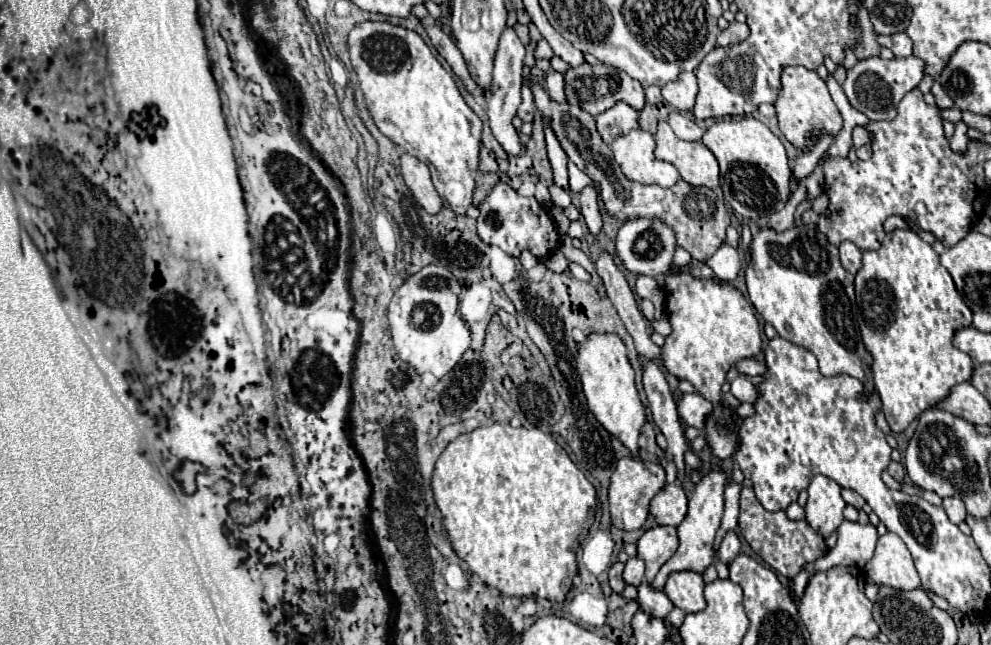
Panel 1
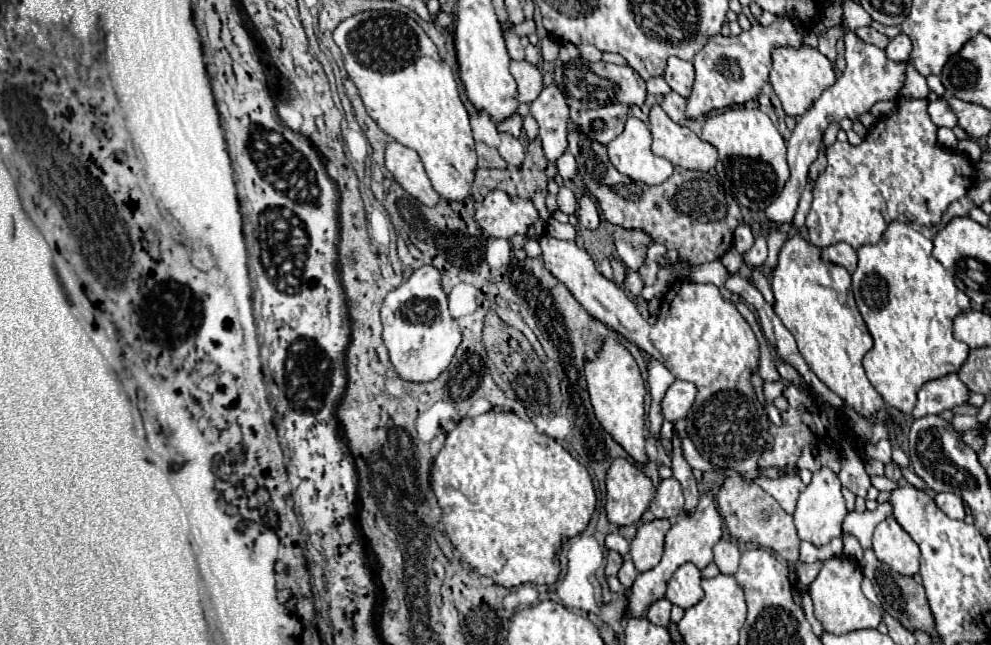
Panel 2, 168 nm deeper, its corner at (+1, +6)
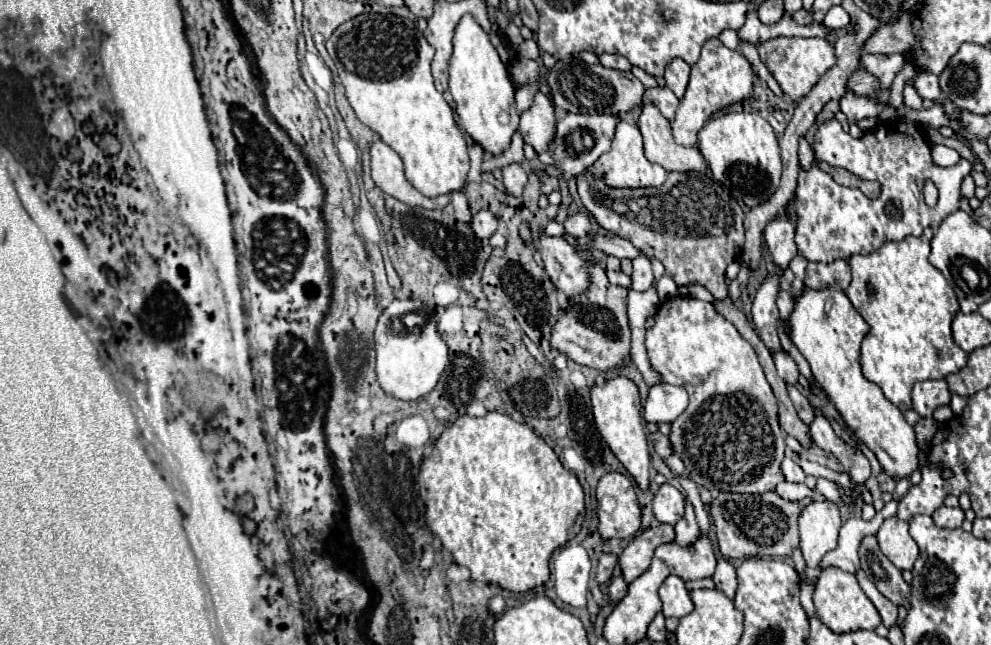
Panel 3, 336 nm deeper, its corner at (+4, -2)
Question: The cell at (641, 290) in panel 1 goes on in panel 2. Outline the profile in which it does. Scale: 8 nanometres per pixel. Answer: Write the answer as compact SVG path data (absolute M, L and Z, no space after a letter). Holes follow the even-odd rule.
M629 271L629 273L627 273L627 277L625 277L623 287L625 287L625 289L631 293L631 295L639 295L639 293L641 293L641 289L643 289L643 281L641 281L639 273Z

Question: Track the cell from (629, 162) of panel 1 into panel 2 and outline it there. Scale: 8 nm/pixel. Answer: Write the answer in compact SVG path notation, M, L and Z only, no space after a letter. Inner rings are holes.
M637 117L627 119L625 131L615 137L607 149L617 171L629 175L633 181L661 185L673 173L673 165L667 159L651 153L651 131Z

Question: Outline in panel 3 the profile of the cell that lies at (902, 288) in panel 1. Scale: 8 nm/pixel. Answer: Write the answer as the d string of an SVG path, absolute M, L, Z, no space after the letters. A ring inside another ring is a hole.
M922 237L886 241L876 253L848 259L852 283L846 297L870 325L862 341L862 371L880 385L886 399L900 411L912 407L912 385L926 379L944 379L966 365L964 353L952 339L950 323L958 313L958 299L944 275L928 261L930 243Z

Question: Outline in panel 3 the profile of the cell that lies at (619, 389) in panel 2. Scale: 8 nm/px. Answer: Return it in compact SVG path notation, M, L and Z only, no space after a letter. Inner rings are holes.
M616 377L606 381L602 387L592 387L592 411L596 419L596 427L612 453L616 453L618 461L628 469L628 473L634 477L638 487L642 491L648 491L650 483L650 455L648 455L648 443L642 427L642 405L640 405L640 395L638 387L626 379L626 377Z

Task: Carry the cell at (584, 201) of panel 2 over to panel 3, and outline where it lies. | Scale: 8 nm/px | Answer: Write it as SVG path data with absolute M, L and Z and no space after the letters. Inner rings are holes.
M576 213L572 217L568 217L564 221L564 227L566 227L566 233L580 239L580 237L586 237L590 233L590 221L584 213Z

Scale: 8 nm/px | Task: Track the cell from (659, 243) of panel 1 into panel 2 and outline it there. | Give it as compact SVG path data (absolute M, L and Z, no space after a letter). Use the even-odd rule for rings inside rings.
M615 227L613 241L617 247L619 259L631 271L637 271L643 265L647 257L647 249L653 245L653 239L649 233L639 231L639 229L623 229L623 227Z

